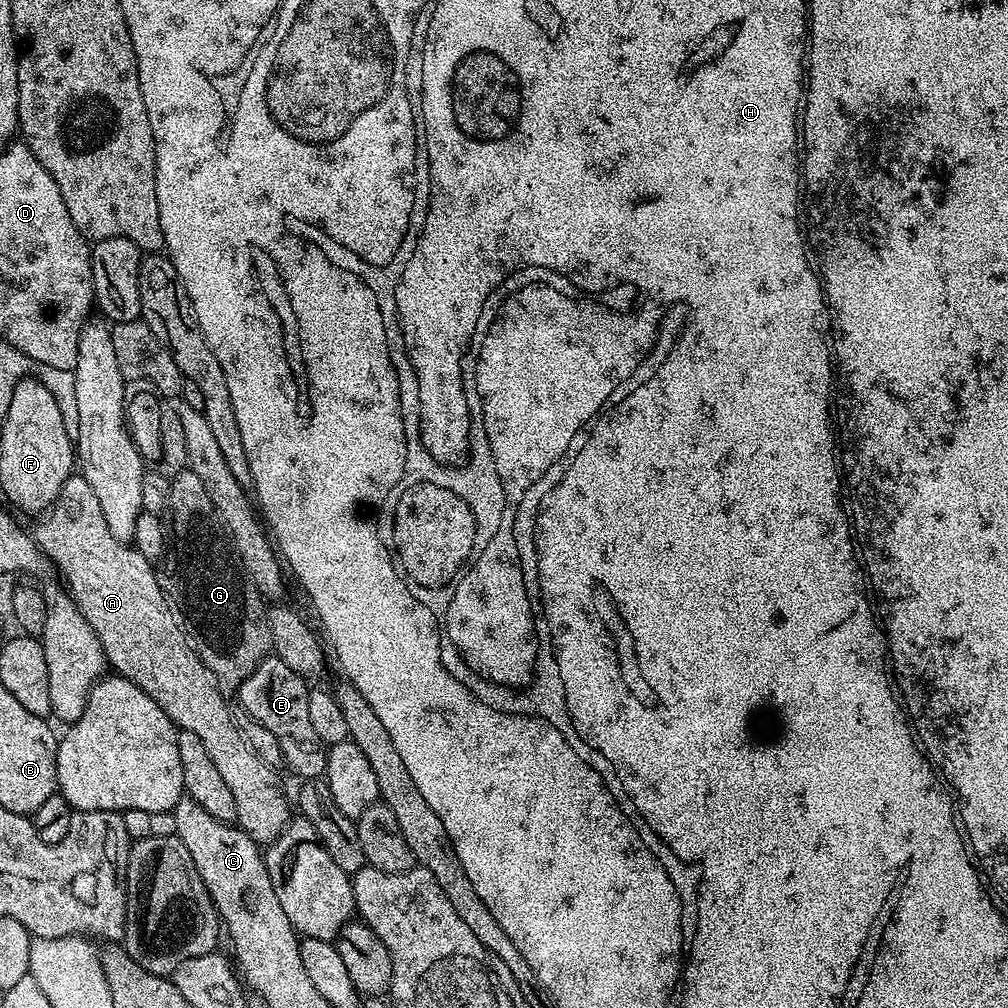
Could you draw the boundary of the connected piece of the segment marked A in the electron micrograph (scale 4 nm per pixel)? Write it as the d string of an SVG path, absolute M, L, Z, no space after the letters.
M83 474L69 476L59 498L37 520L40 521L34 527L36 544L52 561L53 569L64 575L62 580L66 591L78 606L82 618L86 618L94 634L98 634L98 642L102 642L104 659L111 671L146 690L146 694L150 694L150 698L162 706L177 729L198 734L202 746L210 750L214 767L222 774L226 786L230 786L230 794L234 794L235 823L254 843L261 846L271 844L280 837L290 819L288 796L276 777L279 776L277 769L266 766L266 762L262 762L262 758L258 758L258 754L246 746L246 738L242 738L238 730L233 709L228 709L224 701L227 700L225 693L218 690L212 672L202 662L189 621L164 593L153 561L142 558L140 551L131 543L114 538L102 514L102 505L98 503L98 497Z

